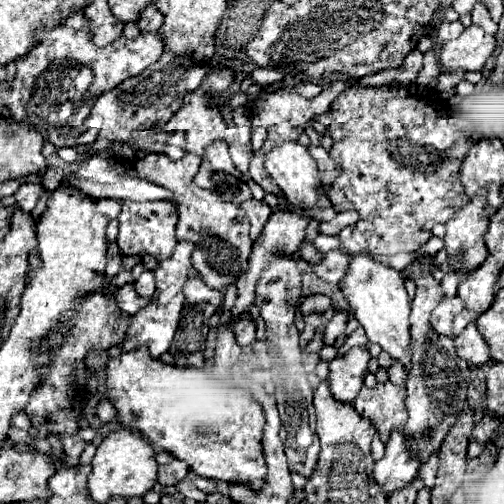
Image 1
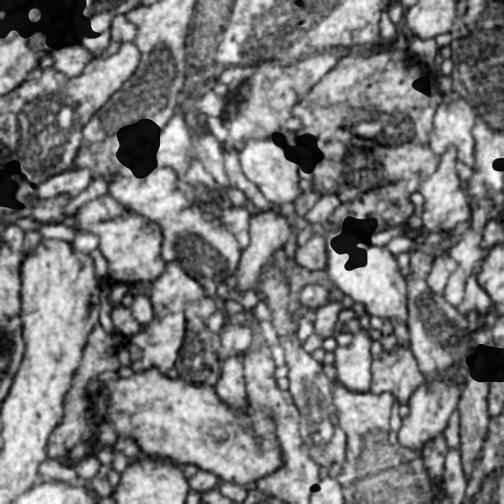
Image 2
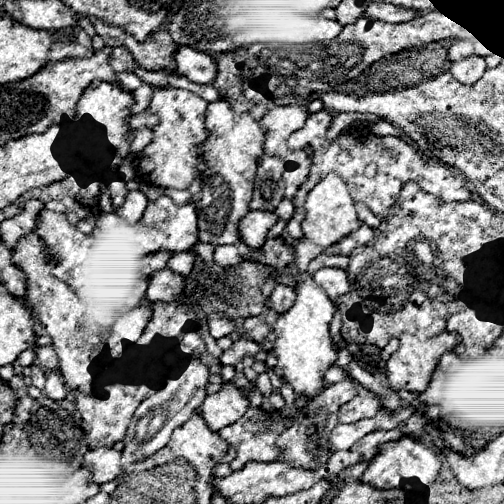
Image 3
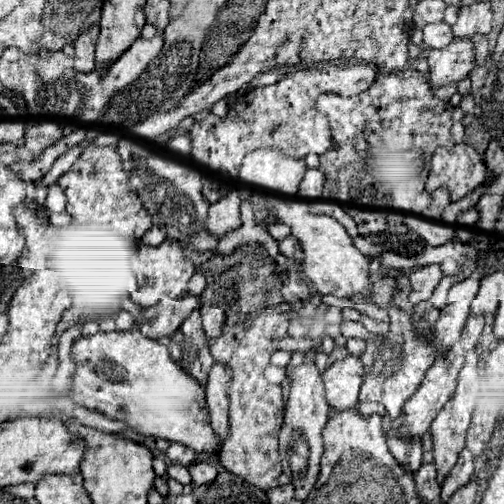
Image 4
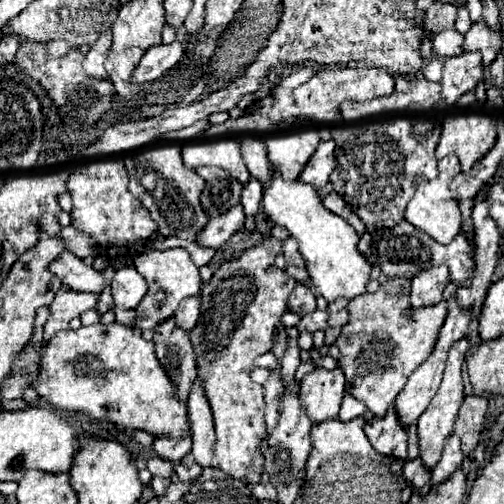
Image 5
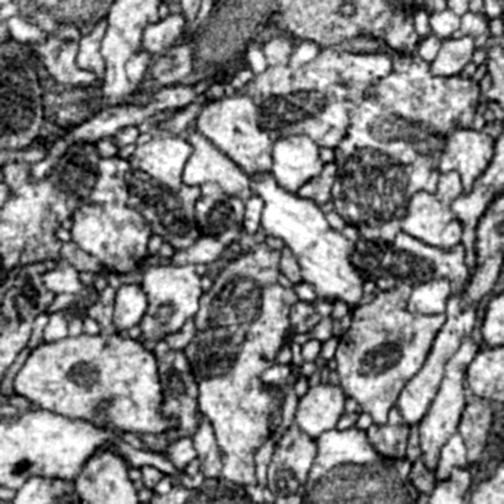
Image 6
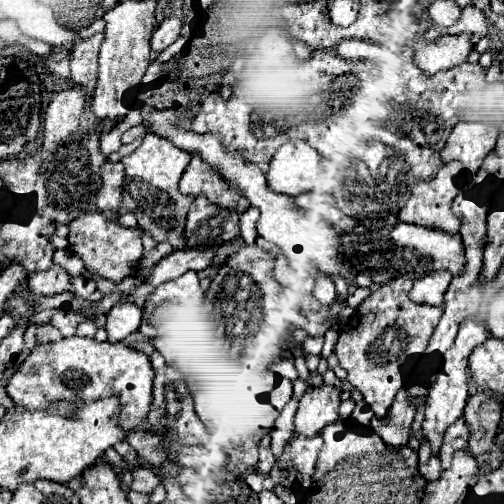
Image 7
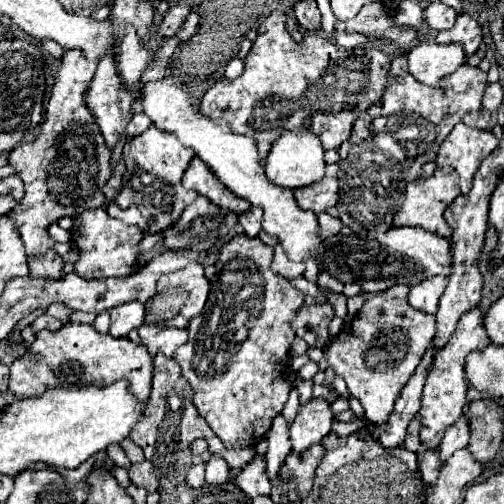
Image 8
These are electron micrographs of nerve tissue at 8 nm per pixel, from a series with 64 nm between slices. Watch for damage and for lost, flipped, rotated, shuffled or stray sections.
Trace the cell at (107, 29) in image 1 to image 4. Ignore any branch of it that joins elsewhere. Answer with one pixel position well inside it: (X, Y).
(85, 48)

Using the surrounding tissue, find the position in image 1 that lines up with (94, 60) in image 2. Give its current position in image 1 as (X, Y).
(120, 34)

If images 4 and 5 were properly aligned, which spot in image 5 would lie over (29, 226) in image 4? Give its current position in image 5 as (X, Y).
(37, 223)

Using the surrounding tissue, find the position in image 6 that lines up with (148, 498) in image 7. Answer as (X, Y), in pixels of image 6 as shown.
(151, 491)

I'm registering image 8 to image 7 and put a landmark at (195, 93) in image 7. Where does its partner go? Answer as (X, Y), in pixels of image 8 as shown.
(198, 86)

